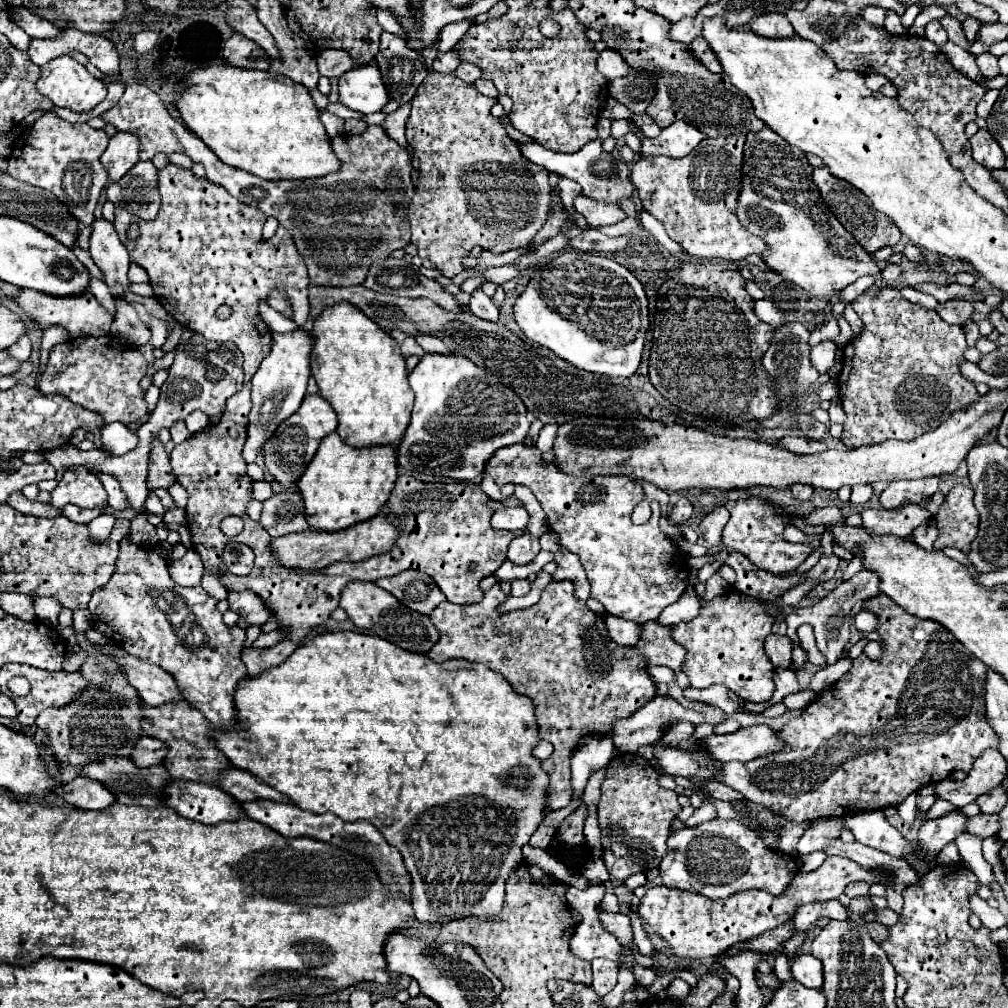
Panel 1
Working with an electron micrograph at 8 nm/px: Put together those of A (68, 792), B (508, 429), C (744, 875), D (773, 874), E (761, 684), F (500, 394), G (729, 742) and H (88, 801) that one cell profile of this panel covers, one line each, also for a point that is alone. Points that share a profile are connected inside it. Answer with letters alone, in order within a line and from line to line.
A H
B F
C D
E
G

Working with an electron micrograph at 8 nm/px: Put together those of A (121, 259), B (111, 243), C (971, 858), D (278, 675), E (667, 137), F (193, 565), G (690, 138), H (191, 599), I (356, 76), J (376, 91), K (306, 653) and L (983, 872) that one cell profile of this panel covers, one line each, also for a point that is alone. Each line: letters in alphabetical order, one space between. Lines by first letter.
A B
C L
D K
E G
F
H
I J

